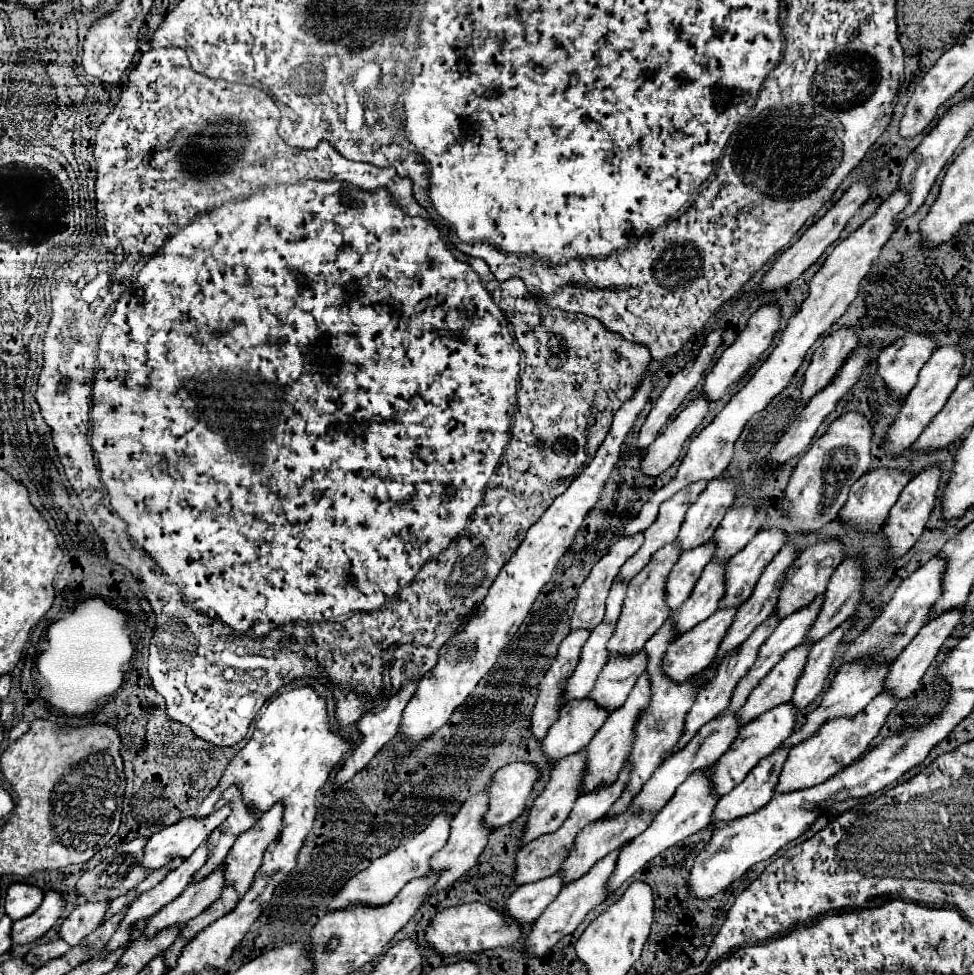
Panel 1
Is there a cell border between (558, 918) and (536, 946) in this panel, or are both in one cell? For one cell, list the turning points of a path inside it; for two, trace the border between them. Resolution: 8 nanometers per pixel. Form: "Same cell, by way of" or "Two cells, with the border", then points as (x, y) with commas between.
Same cell, by way of (539, 939)

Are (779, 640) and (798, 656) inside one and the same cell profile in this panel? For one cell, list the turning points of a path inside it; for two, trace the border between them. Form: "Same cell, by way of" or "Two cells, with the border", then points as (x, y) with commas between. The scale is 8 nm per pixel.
Two cells, with the border (753, 690), (763, 678), (767, 677), (767, 674), (771, 672), (789, 650), (804, 643)

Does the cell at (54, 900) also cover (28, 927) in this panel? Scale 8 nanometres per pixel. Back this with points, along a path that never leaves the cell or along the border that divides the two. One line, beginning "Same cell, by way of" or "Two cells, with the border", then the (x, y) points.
Same cell, by way of (42, 927)

